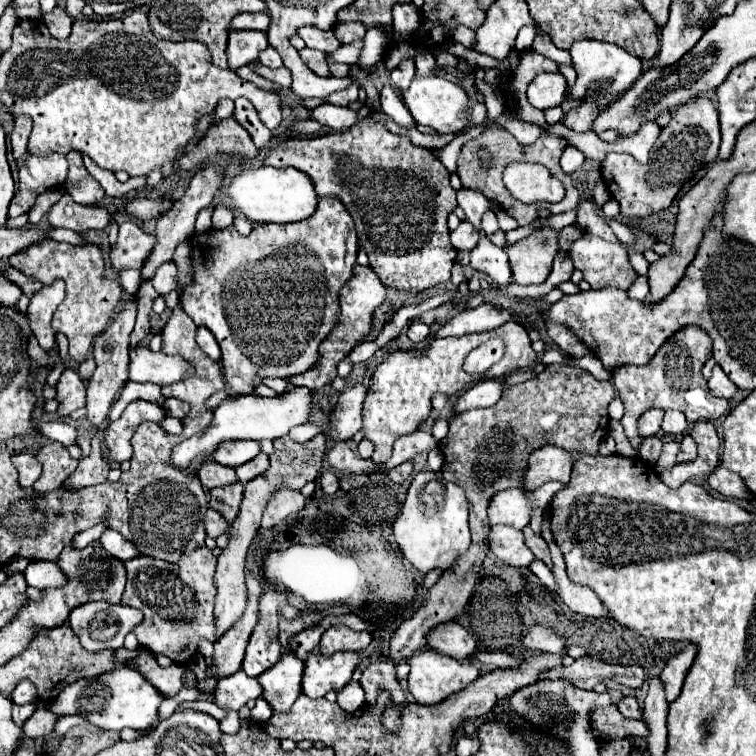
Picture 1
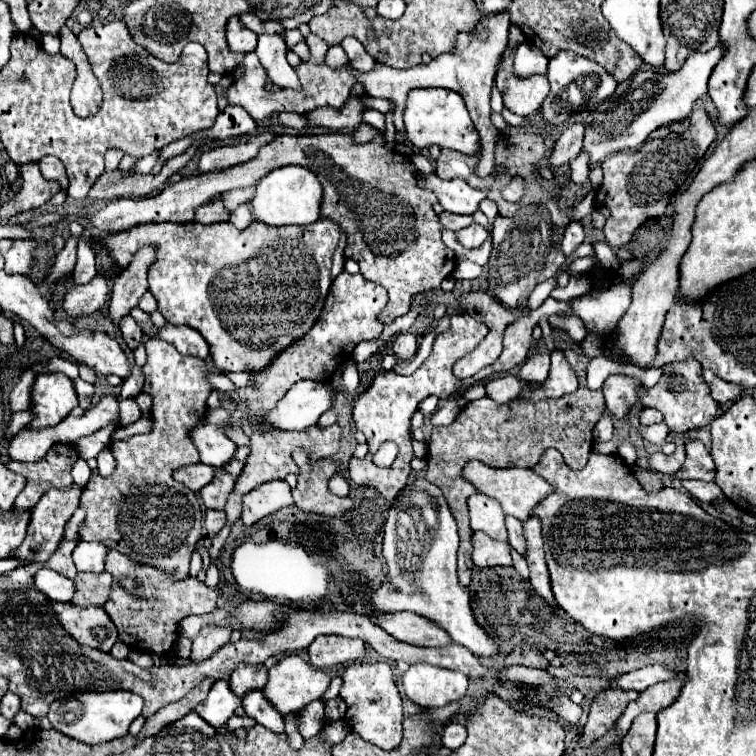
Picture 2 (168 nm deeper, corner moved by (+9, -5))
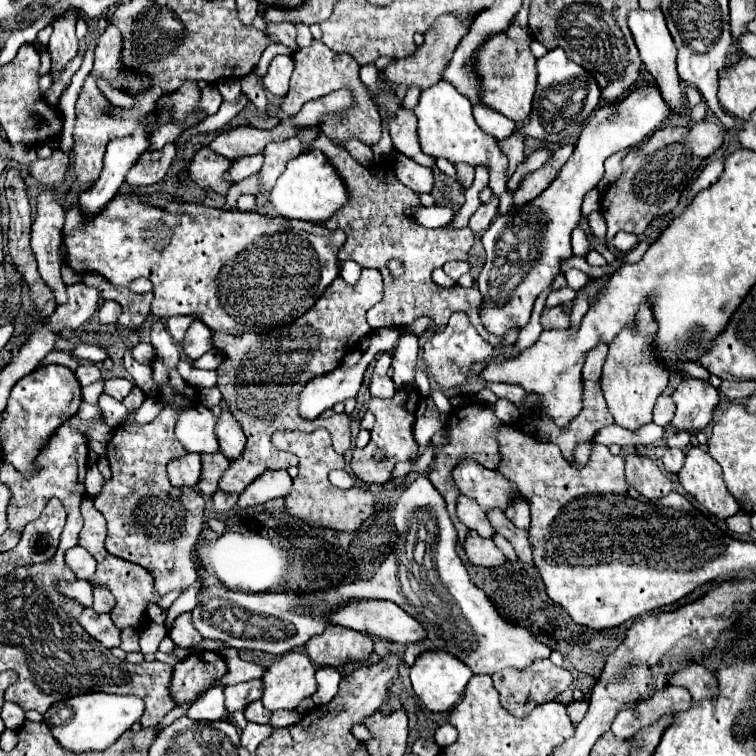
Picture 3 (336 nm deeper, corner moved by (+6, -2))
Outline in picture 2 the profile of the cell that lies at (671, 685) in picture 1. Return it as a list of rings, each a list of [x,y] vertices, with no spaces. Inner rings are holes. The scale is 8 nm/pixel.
[[[673,679],[673,681],[663,681],[663,683],[657,683],[649,689],[645,689],[645,693],[639,695],[639,699],[631,701],[627,705],[627,709],[621,713],[621,717],[617,719],[617,739],[623,739],[625,733],[629,731],[629,725],[631,721],[645,713],[645,711],[651,711],[651,713],[659,713],[661,709],[669,707],[681,693],[685,681],[683,679]]]

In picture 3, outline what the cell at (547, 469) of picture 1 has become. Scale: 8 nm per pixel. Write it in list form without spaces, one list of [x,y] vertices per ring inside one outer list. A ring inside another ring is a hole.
[[[472,458],[460,462],[454,468],[452,478],[458,484],[460,492],[474,498],[486,512],[496,508],[504,512],[514,504],[516,496],[520,496],[514,484],[504,474],[500,474],[498,470],[488,470]]]

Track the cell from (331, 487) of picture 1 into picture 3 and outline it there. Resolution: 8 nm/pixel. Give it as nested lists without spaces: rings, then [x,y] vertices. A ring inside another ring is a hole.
[[[318,428],[310,434],[306,434],[306,432],[278,432],[276,436],[272,436],[272,440],[274,440],[276,448],[296,454],[300,460],[300,464],[298,464],[300,472],[294,478],[292,492],[286,496],[286,510],[292,516],[298,516],[298,518],[302,518],[310,524],[316,524],[316,526],[352,532],[352,530],[358,530],[360,524],[374,512],[376,500],[368,490],[360,488],[360,486],[354,486],[350,490],[340,490],[330,484],[328,472],[334,468],[344,468],[344,458],[334,452],[332,440],[324,428]]]

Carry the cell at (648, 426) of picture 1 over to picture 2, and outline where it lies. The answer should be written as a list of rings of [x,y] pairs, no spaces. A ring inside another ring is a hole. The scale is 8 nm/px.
[[[643,409],[639,419],[641,419],[641,425],[653,425],[653,423],[663,421],[663,415],[657,409]]]

